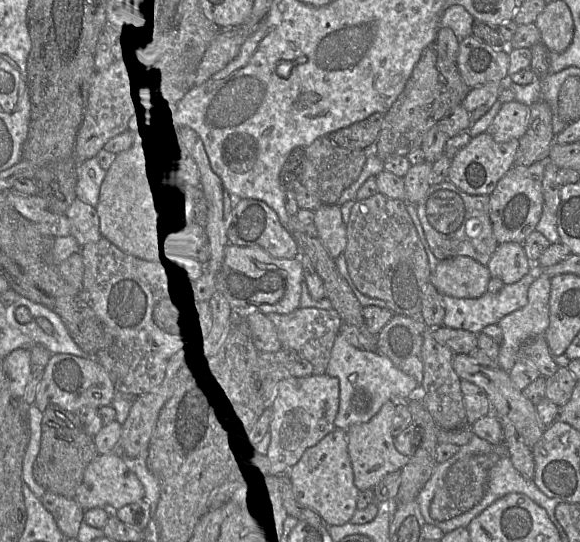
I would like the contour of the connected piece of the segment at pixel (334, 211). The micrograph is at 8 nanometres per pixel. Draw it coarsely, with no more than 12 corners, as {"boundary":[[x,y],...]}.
{"boundary":[[322,204],[313,224],[330,256],[347,245],[340,206]]}

